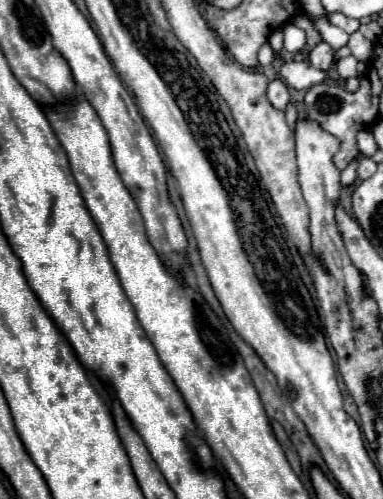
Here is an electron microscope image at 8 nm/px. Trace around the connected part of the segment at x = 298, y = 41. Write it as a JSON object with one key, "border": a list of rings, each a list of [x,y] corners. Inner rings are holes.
{"border":[[[287,25],[283,29],[283,37],[285,37],[285,51],[289,51],[289,53],[303,51],[303,47],[305,47],[305,33],[297,25]]]}

